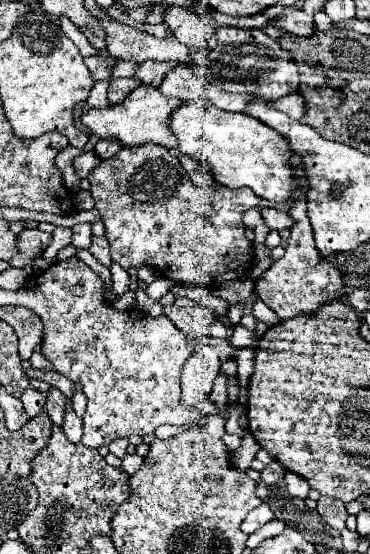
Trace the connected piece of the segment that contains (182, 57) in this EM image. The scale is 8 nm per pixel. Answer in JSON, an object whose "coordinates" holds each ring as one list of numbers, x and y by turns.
{"coordinates":[[110,18,100,20,100,28,106,32,104,42,110,56,114,58,132,60,132,62,144,62,144,60,188,62,190,60,188,48,182,46,178,40,156,38,152,34,144,34,140,30,134,30]]}

